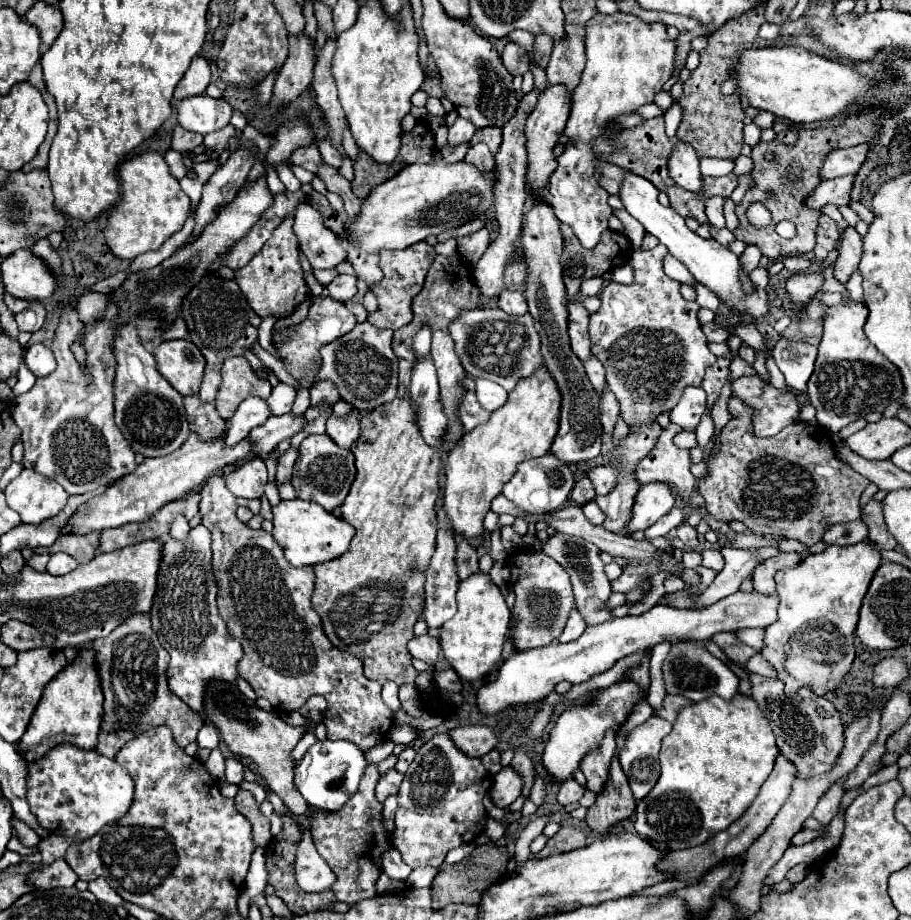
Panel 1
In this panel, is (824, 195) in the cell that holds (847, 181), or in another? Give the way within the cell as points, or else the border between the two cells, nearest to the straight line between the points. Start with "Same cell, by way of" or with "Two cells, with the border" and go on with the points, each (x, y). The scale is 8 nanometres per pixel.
Same cell, by way of (831, 196)

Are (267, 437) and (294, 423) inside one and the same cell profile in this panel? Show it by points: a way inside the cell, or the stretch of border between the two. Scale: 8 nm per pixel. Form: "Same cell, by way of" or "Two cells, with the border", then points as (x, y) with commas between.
Same cell, by way of (282, 431)

